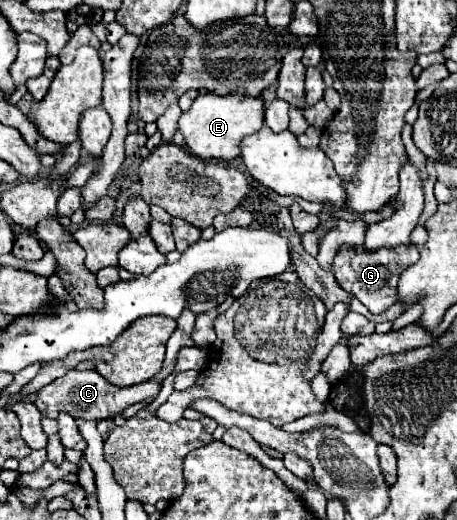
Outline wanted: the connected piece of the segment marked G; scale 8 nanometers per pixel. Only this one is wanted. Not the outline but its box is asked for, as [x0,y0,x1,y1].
[332,245,420,315]

